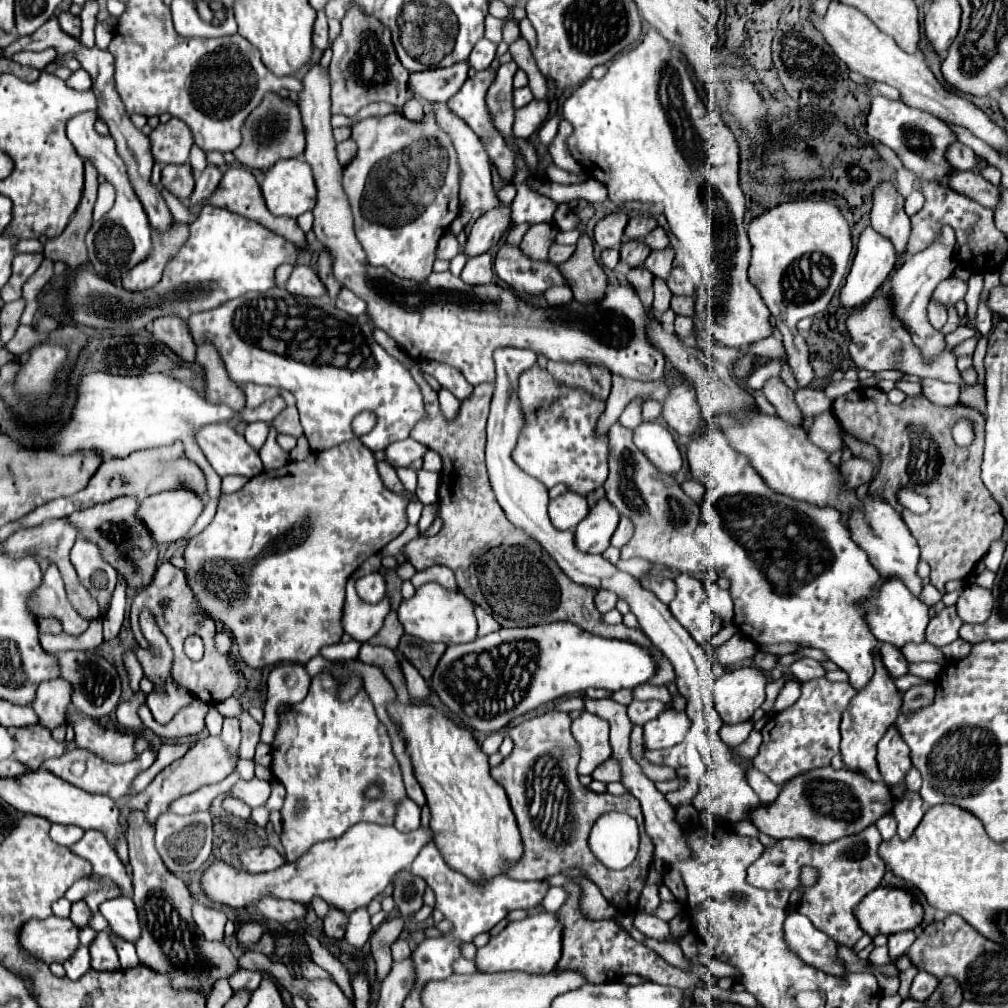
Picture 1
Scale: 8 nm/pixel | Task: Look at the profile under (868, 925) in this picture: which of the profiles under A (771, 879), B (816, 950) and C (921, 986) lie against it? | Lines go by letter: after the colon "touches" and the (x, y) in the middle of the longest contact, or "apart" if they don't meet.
A: touches (858, 903)
B: apart
C: apart

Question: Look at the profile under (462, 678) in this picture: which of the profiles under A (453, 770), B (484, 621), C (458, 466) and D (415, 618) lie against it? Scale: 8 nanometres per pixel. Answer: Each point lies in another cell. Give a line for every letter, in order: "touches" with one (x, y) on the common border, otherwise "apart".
A: touches (469, 728)
B: touches (488, 633)
C: touches (595, 635)
D: touches (461, 643)

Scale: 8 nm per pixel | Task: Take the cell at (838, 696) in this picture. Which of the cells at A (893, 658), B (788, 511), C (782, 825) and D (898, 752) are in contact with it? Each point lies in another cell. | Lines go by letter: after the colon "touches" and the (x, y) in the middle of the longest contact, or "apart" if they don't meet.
A: apart
B: touches (852, 685)
C: touches (805, 772)
D: apart

